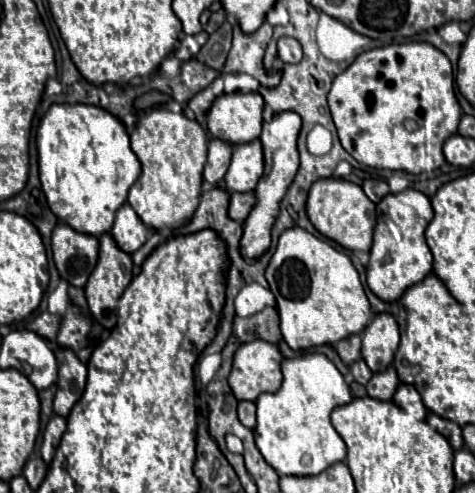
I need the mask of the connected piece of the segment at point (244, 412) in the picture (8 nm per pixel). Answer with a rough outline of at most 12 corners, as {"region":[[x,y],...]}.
{"region":[[239,401],[239,421],[255,427],[255,403]]}

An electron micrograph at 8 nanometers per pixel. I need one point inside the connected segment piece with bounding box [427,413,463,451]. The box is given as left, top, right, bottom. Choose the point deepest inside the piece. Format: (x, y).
(450, 430)

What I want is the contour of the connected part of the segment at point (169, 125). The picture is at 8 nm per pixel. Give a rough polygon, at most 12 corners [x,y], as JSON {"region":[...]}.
{"region":[[151,109],[131,133],[143,173],[127,201],[147,227],[199,205],[205,129]]}

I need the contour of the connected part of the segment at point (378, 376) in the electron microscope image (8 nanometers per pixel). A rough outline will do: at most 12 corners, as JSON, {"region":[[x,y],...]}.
{"region":[[393,365],[373,373],[367,395],[391,399],[399,385]]}

